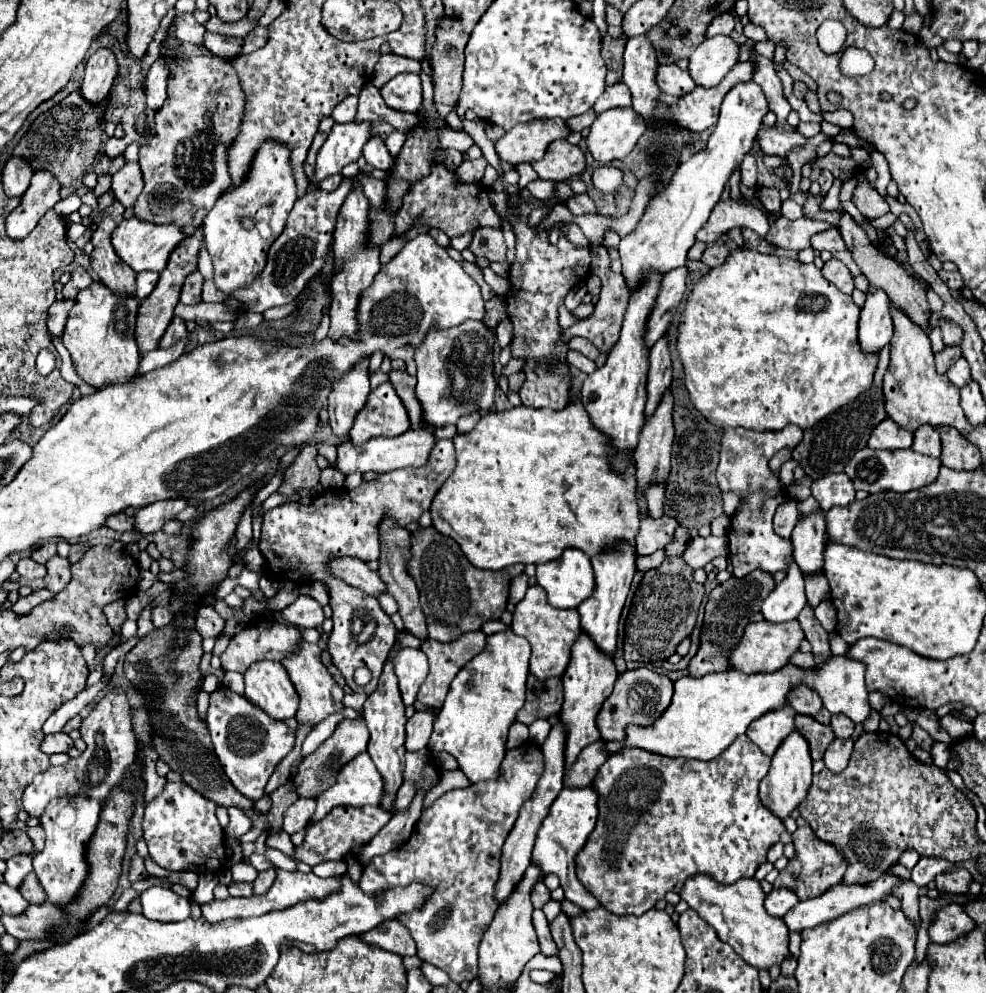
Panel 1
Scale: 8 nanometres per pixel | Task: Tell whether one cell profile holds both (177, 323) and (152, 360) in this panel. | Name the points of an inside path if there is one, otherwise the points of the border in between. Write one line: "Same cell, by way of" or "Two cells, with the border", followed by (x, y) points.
Two cells, with the border (159, 347), (163, 349), (168, 349), (174, 347), (174, 344), (177, 344), (178, 342), (180, 342), (180, 340), (188, 338)

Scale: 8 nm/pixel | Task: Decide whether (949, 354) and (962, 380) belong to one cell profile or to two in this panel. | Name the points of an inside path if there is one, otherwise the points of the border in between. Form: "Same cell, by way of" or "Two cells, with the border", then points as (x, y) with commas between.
Two cells, with the border (945, 375), (947, 369), (950, 369), (951, 365), (954, 365), (955, 361), (958, 360), (958, 358), (961, 358), (962, 356)

